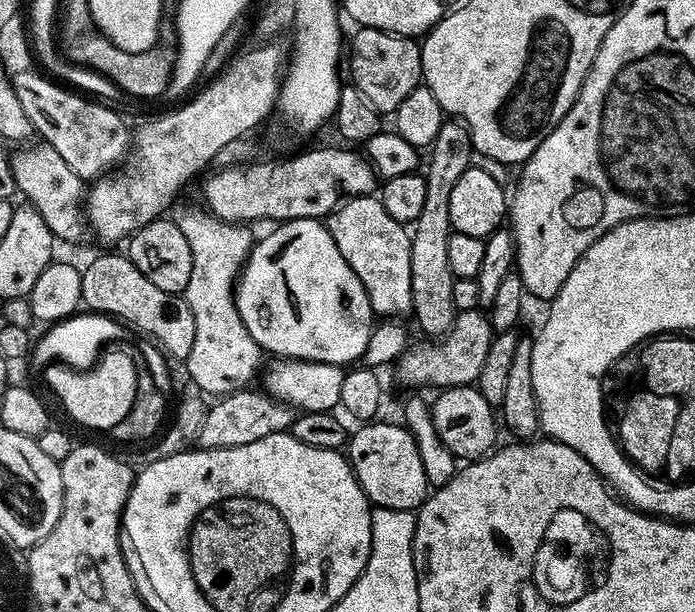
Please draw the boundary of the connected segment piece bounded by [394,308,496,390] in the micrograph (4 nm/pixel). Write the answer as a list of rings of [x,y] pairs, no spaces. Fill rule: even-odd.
[[[481,309],[456,313],[451,330],[442,339],[424,342],[422,346],[413,345],[405,349],[403,355],[395,363],[396,378],[400,385],[408,390],[416,390],[418,386],[438,384],[439,389],[469,387],[477,383],[485,365],[492,340],[496,333],[491,319]]]

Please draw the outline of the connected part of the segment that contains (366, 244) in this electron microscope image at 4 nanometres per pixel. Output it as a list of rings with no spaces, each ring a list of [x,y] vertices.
[[[375,195],[354,196],[351,200],[344,201],[331,216],[326,220],[330,234],[342,250],[342,258],[358,274],[366,294],[370,298],[370,306],[373,313],[380,318],[404,318],[412,312],[411,302],[411,282],[410,282],[410,252],[412,237],[409,229],[405,225],[399,224],[390,214],[386,214],[386,206]]]

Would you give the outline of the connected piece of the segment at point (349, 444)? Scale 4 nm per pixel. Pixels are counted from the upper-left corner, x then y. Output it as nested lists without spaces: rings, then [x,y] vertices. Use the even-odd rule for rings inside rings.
[[[368,422],[346,440],[346,455],[352,475],[358,478],[369,504],[390,510],[419,509],[430,495],[430,485],[423,470],[415,435],[403,423]]]

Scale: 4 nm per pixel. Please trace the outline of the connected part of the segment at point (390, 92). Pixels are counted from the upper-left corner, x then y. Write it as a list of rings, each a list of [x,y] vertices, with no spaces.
[[[377,28],[355,29],[352,36],[352,57],[347,57],[346,68],[352,71],[351,83],[355,84],[381,114],[395,113],[410,90],[421,87],[424,62],[422,48],[413,37],[399,36]]]

